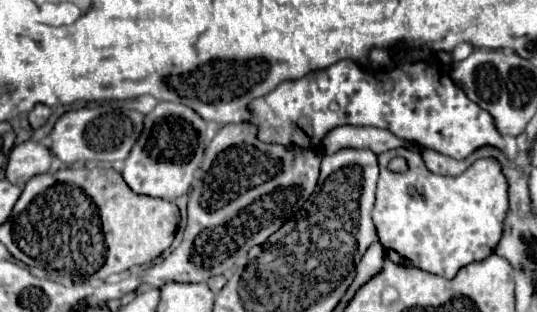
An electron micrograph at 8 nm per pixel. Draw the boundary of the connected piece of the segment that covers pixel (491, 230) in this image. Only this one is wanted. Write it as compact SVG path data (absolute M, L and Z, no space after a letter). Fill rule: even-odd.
M400 147L378 155L378 165L380 177L372 219L390 261L452 279L460 267L494 253L508 211L508 183L496 159L478 159L462 175L444 177L428 171L420 153ZM394 157L404 157L410 171L388 171L388 161Z

